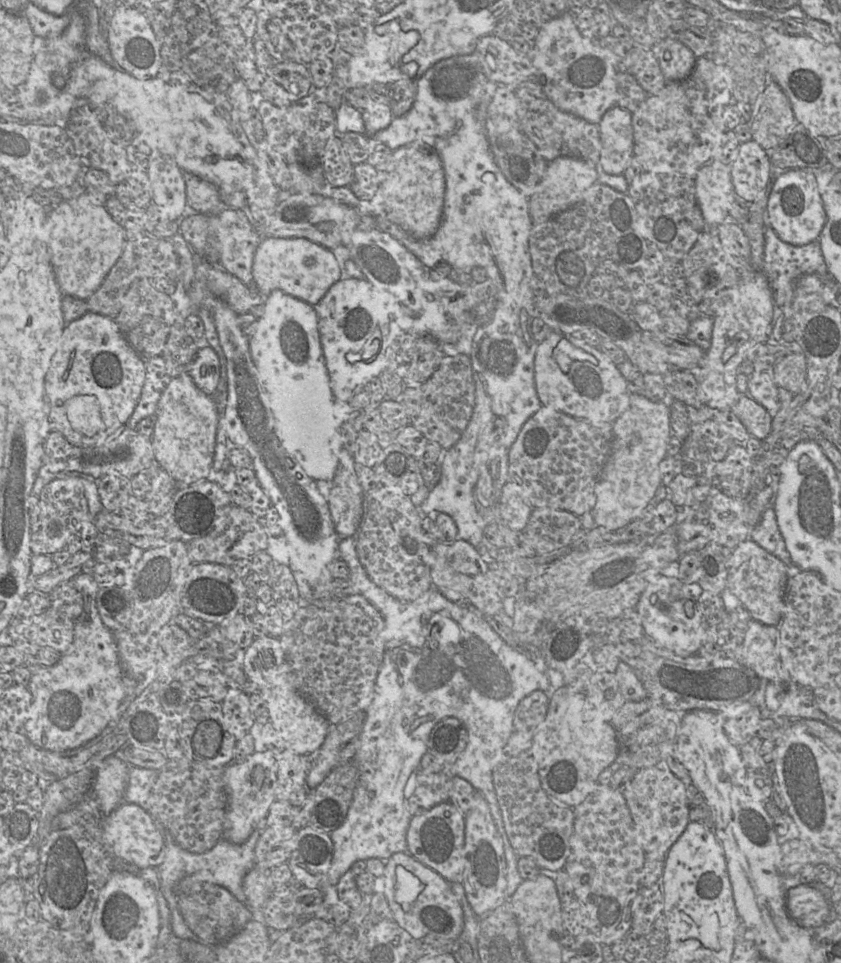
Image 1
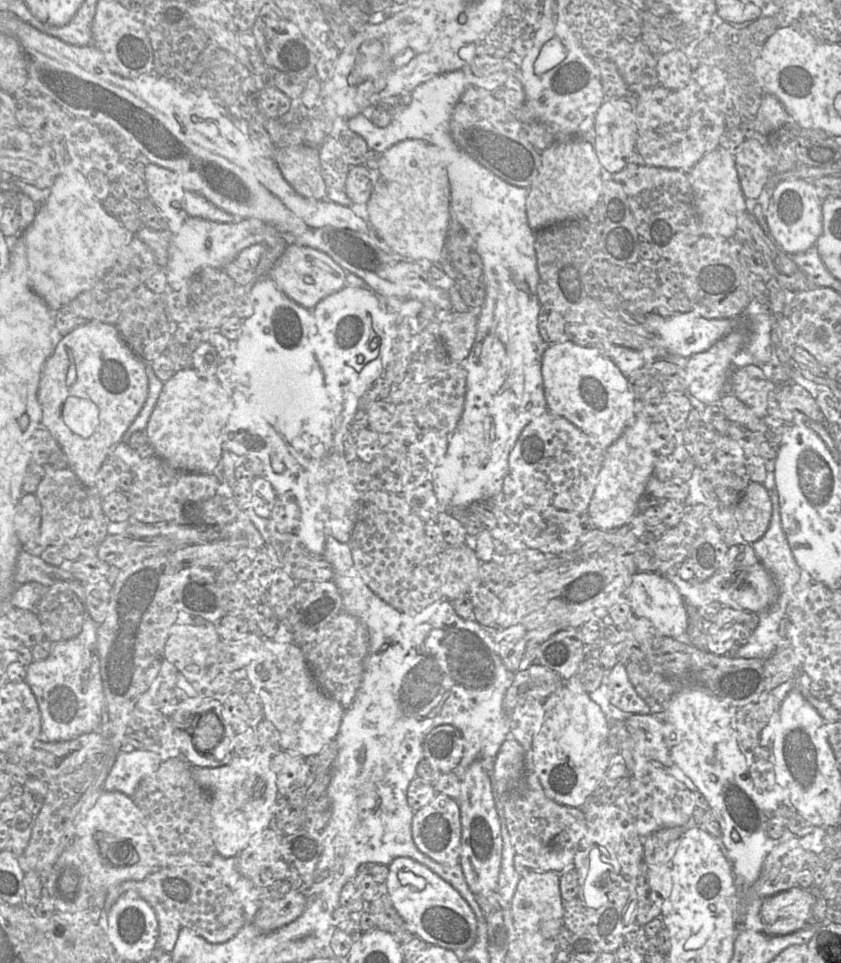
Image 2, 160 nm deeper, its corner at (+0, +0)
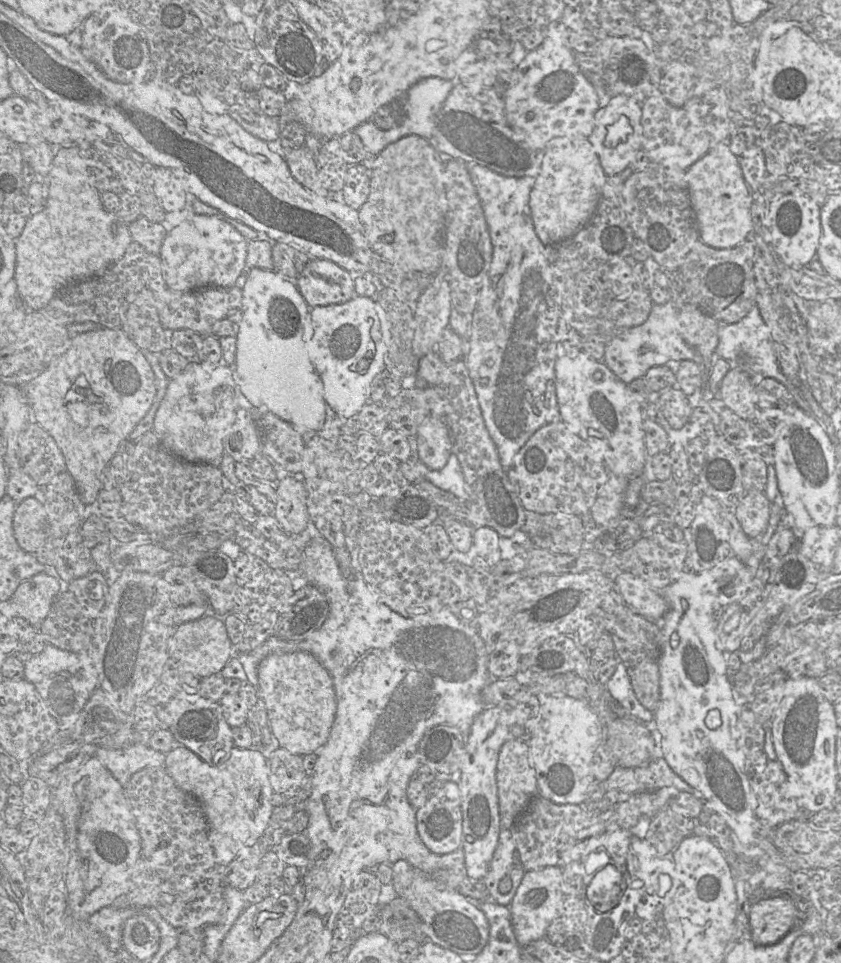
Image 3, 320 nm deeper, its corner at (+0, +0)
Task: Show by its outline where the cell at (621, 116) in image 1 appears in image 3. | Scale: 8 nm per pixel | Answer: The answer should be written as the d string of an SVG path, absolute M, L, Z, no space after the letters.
M615 95L606 106L600 107L594 117L592 134L588 138L592 143L599 163L606 176L621 174L635 159L642 144L641 107L633 98Z

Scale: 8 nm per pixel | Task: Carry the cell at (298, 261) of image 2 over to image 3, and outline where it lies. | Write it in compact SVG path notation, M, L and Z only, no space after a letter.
M312 258L297 278L297 288L309 307L339 304L355 296L354 277L336 263Z

